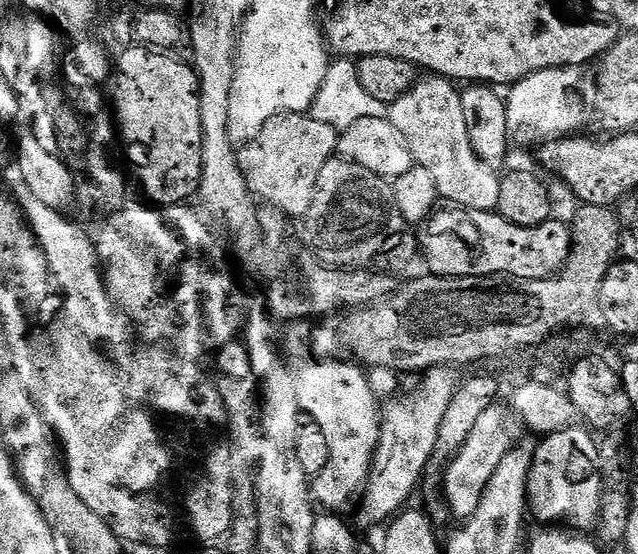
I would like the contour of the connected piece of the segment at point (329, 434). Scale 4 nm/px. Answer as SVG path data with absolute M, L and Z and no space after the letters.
M325 359L313 364L317 365L306 371L305 378L300 378L297 398L302 413L315 419L323 430L329 448L329 462L312 478L311 492L314 502L325 508L322 510L341 515L362 492L369 467L373 464L375 441L372 436L365 437L365 432L369 428L372 430L378 420L379 397L373 392L368 374L360 364L345 359Z

